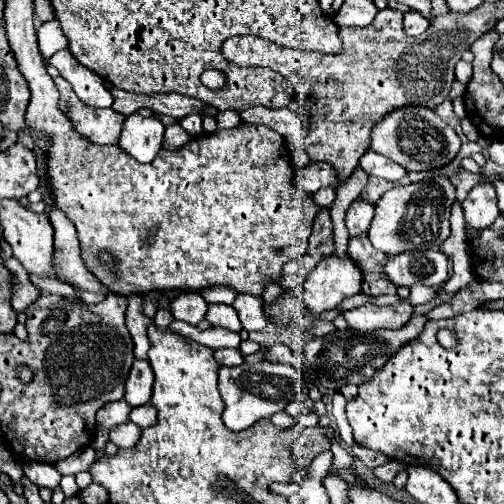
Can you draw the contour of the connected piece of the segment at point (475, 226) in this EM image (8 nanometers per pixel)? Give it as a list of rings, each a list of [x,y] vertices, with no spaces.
[[[482,182],[470,190],[462,202],[466,222],[466,242],[472,242],[482,230],[490,228],[500,216],[496,206],[496,190],[490,182]]]

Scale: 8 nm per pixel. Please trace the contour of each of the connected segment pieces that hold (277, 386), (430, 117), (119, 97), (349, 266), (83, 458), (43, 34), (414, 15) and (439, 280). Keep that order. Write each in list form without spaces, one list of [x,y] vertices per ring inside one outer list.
[[[256,362],[242,364],[234,368],[220,368],[220,392],[224,398],[224,414],[222,420],[230,430],[250,428],[260,418],[270,418],[276,412],[282,412],[292,400],[304,398],[308,388],[302,374],[290,364],[272,364],[272,362]]]
[[[408,106],[408,110],[396,110],[396,114],[388,114],[388,118],[376,122],[370,150],[380,152],[408,172],[424,172],[450,164],[458,156],[460,144],[458,134],[446,122],[442,122],[434,110]]]
[[[112,88],[110,92],[114,96],[114,110],[116,112],[120,112],[124,116],[130,116],[130,114],[136,112],[136,110],[130,108],[130,104],[132,104],[132,94],[130,92],[124,92],[124,90],[118,90],[118,88]]]
[[[328,256],[304,282],[304,302],[312,314],[336,308],[344,298],[358,294],[362,288],[362,270],[352,258]]]
[[[84,446],[78,452],[74,452],[72,456],[56,462],[56,470],[60,474],[78,474],[82,470],[88,470],[96,460],[98,460],[96,450],[92,446]]]
[[[50,20],[38,28],[38,44],[40,44],[40,52],[44,58],[50,58],[60,48],[68,48],[66,36],[58,20]]]
[[[410,10],[410,12],[404,14],[404,30],[406,30],[408,36],[418,36],[418,34],[422,34],[422,32],[428,28],[428,24],[430,24],[430,20],[424,18],[424,16],[422,16],[420,12],[416,12],[416,10]]]
[[[442,250],[402,252],[384,264],[384,276],[394,286],[414,286],[416,282],[426,286],[440,286],[448,280],[448,256]]]

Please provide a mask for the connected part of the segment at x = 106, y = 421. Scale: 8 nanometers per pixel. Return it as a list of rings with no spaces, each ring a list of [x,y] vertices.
[[[118,400],[118,402],[110,402],[108,406],[102,406],[96,414],[96,422],[100,428],[106,428],[110,430],[112,426],[118,426],[118,424],[124,424],[128,422],[128,414],[130,414],[130,406],[128,402],[124,400]]]

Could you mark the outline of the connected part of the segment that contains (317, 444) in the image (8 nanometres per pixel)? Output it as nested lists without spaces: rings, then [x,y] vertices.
[[[312,426],[312,428],[304,428],[304,432],[300,434],[298,442],[294,444],[292,450],[292,460],[296,462],[298,470],[306,470],[312,462],[312,458],[316,454],[320,454],[322,450],[328,450],[330,442],[324,436],[324,430],[320,426]]]

